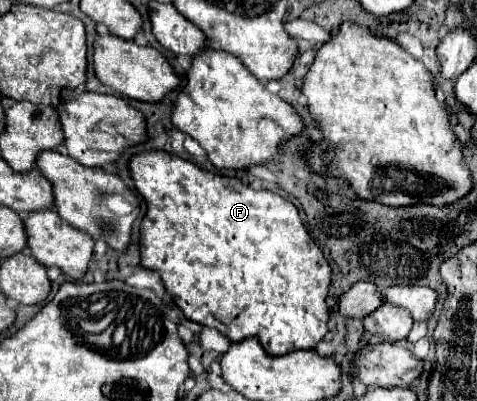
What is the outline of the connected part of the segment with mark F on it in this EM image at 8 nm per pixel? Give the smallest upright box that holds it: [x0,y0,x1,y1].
[128,149,332,355]

